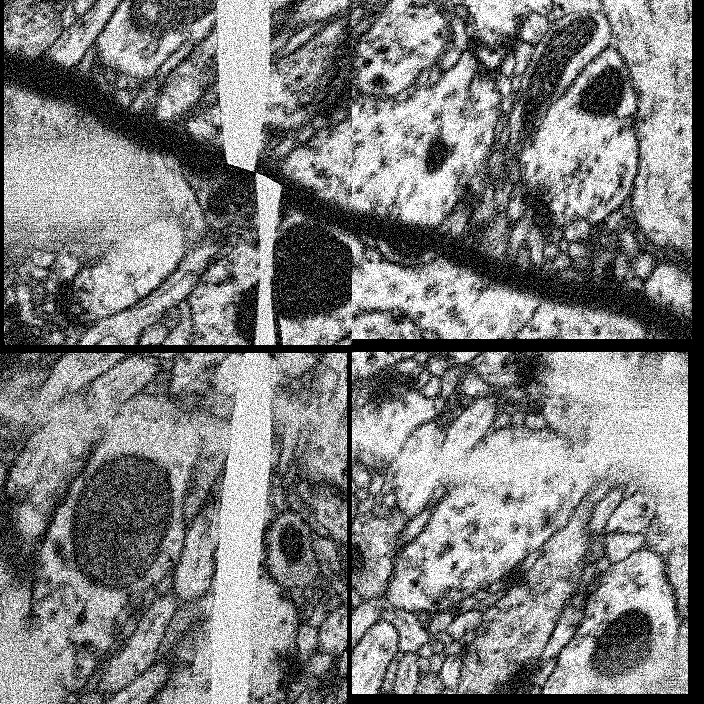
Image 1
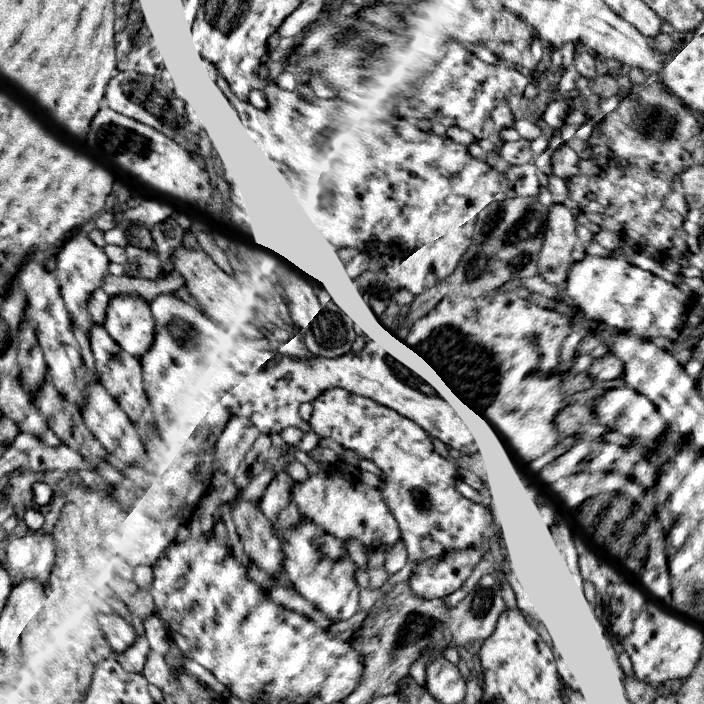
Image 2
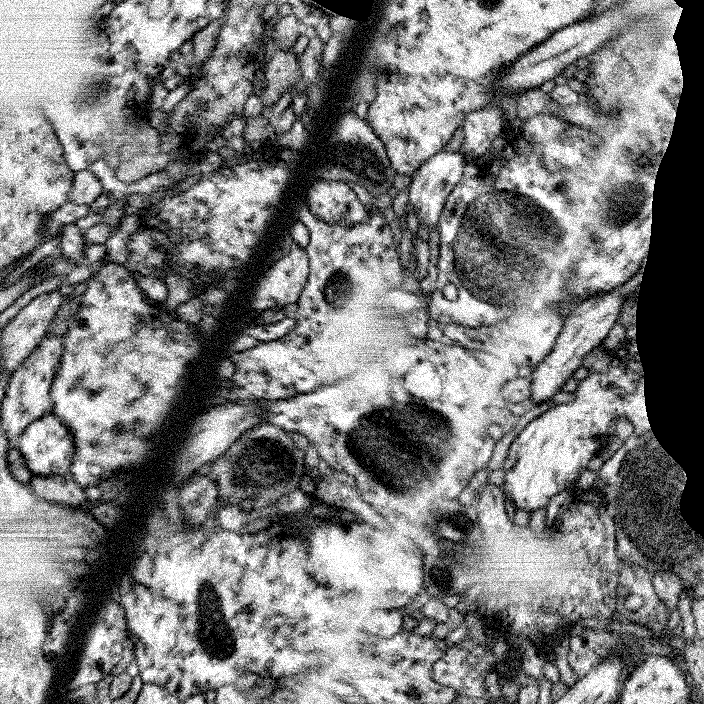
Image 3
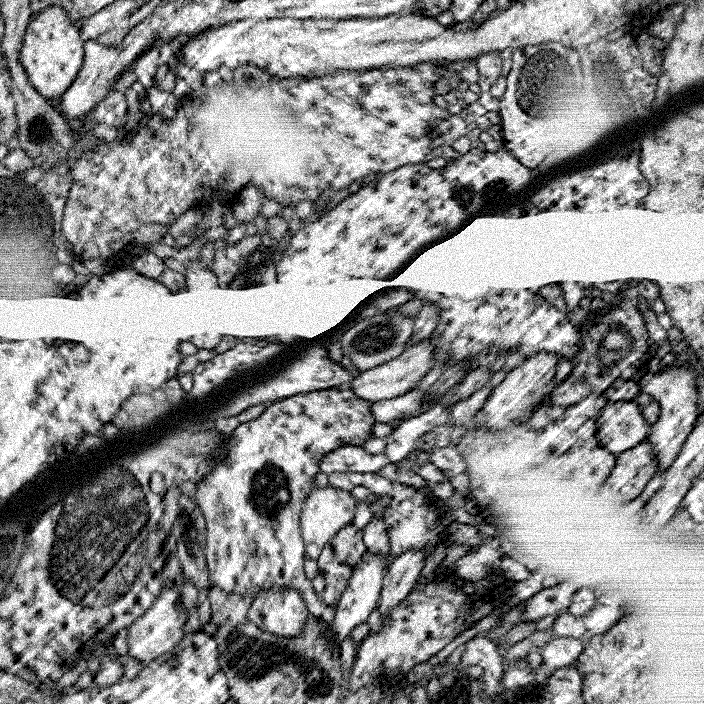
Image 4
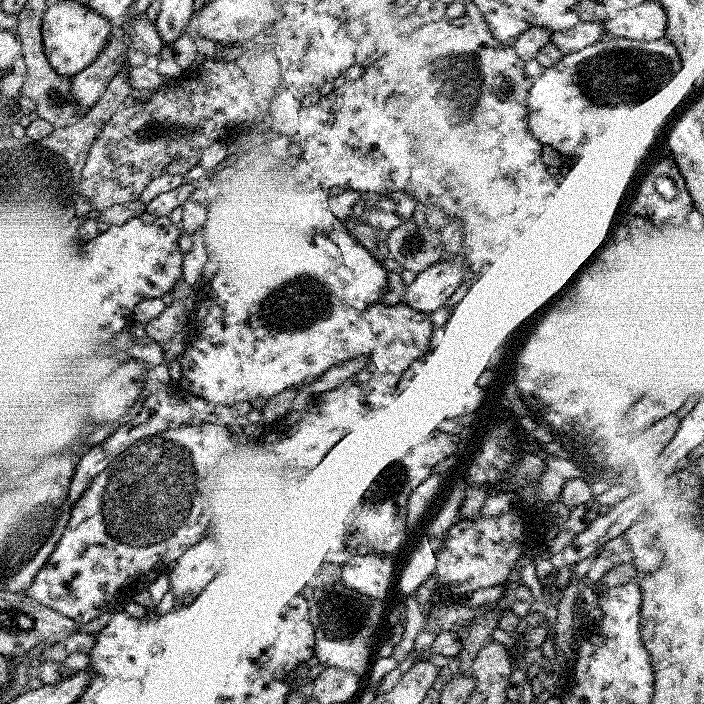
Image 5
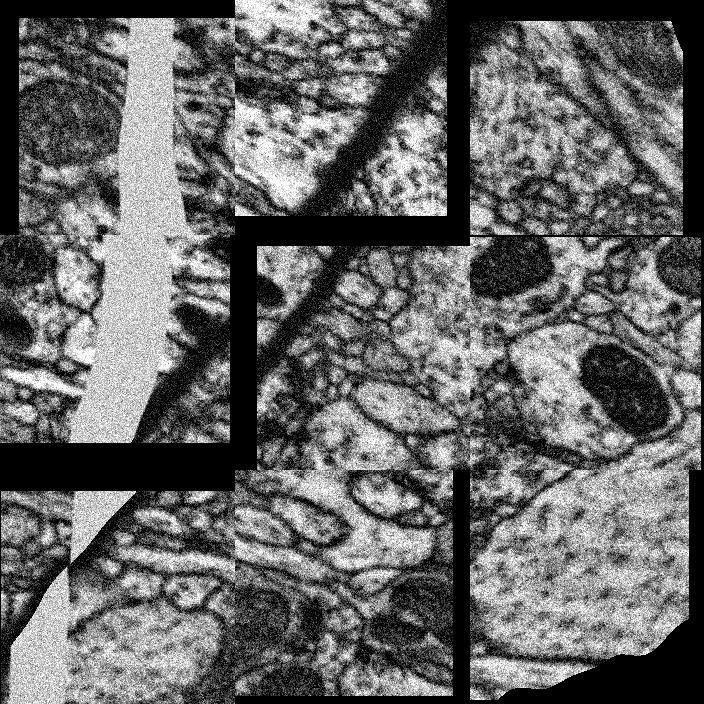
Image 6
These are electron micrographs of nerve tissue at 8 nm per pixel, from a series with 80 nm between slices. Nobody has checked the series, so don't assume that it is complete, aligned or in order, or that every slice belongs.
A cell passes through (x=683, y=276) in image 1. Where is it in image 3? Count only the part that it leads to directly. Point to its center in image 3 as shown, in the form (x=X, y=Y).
(x=0, y=500)

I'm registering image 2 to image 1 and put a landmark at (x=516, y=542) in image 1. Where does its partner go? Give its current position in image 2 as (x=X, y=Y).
(x=220, y=660)

